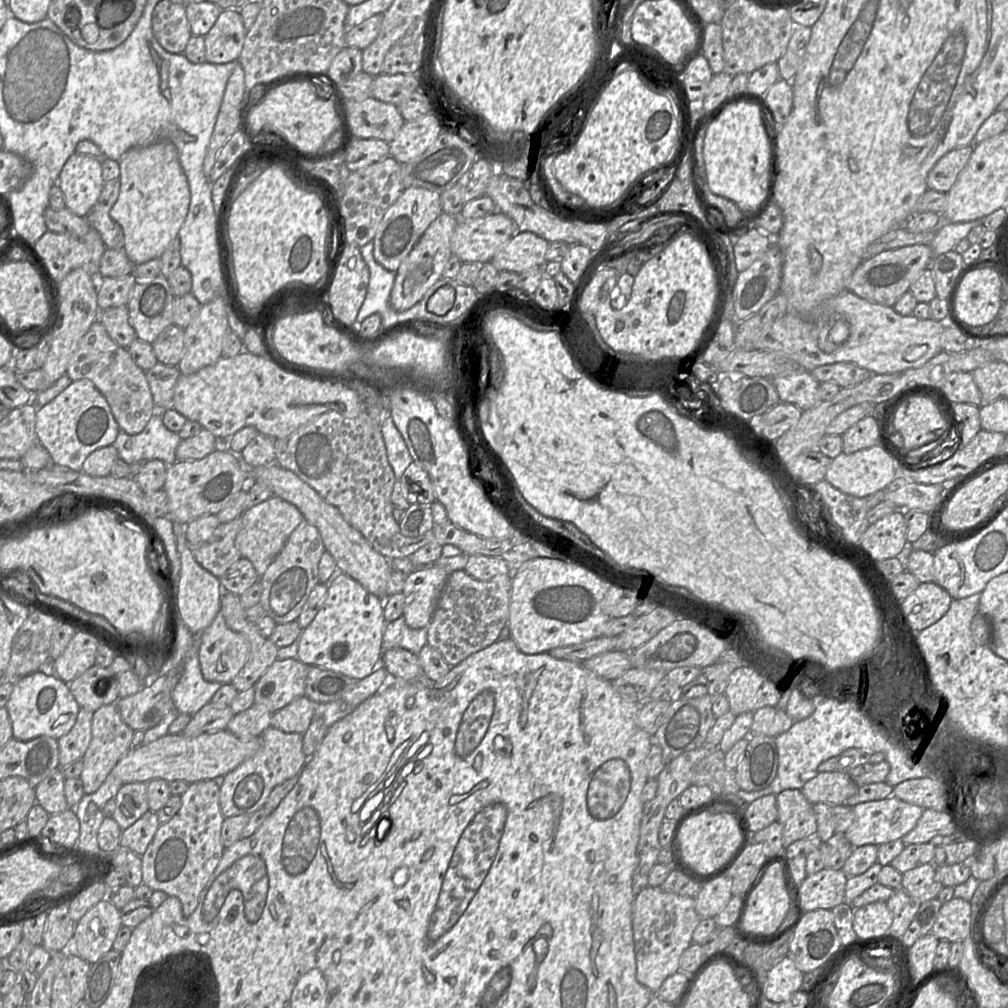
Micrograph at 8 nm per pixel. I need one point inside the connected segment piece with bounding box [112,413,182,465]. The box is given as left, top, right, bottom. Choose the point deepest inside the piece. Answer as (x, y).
(155, 442)

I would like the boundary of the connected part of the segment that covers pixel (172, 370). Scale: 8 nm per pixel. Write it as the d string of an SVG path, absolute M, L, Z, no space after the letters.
M157 362L145 374L156 407L171 407L174 388L180 377L178 367Z

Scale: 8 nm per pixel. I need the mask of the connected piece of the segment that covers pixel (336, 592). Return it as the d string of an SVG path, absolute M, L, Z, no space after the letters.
M341 573L329 585L326 600L312 622L302 630L297 659L307 666L325 668L350 678L367 677L381 664L382 640L387 624L383 605L383 599Z

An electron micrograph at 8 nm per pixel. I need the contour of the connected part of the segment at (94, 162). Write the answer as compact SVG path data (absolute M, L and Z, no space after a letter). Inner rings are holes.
M75 152L64 164L57 185L72 213L86 217L97 202L104 186L102 161Z

